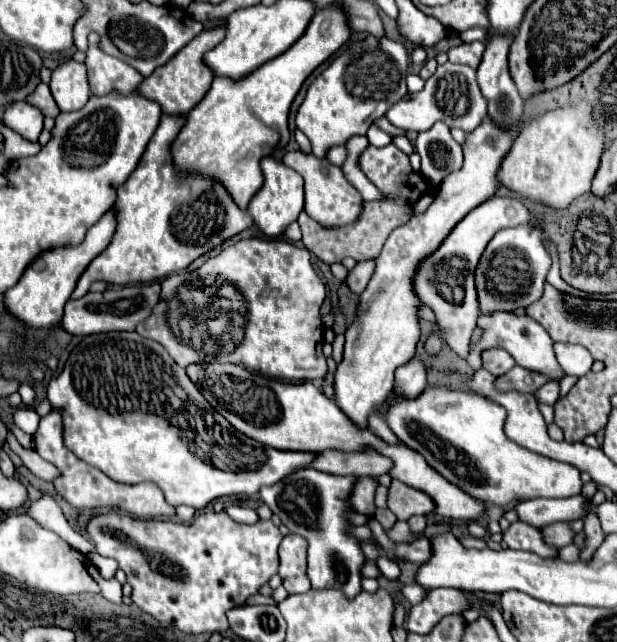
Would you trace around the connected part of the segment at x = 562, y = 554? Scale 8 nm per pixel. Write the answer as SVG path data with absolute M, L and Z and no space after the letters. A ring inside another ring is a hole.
M570 544L565 546L565 548L561 548L561 550L559 550L559 558L565 562L576 562L580 558L580 549L576 547L575 544Z

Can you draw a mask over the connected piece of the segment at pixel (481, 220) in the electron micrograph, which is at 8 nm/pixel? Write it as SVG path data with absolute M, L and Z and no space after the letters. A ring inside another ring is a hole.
M493 196L473 208L443 240L443 244L429 256L423 258L415 276L413 276L413 292L417 298L429 306L437 322L443 326L447 344L466 359L469 354L469 338L473 328L477 326L479 318L479 306L477 306L477 292L475 292L475 282L473 282L473 272L475 266L489 244L489 240L495 236L497 230L501 228L511 228L511 226L523 226L529 224L531 216L529 210L515 198L499 198Z

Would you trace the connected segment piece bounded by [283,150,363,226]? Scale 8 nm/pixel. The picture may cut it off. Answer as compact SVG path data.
M301 150L285 152L283 164L291 166L295 172L299 172L305 180L305 210L311 218L321 222L323 226L343 226L349 222L355 222L357 214L361 212L361 194L343 178L343 172L339 166L329 164L325 158L317 158L315 154L303 154Z

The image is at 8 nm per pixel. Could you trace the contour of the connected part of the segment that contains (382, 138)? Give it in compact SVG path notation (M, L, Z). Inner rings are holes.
M371 126L371 128L367 130L367 138L369 138L369 142L371 142L373 146L387 146L387 144L391 144L391 136L385 134L383 130L379 130L377 126Z

